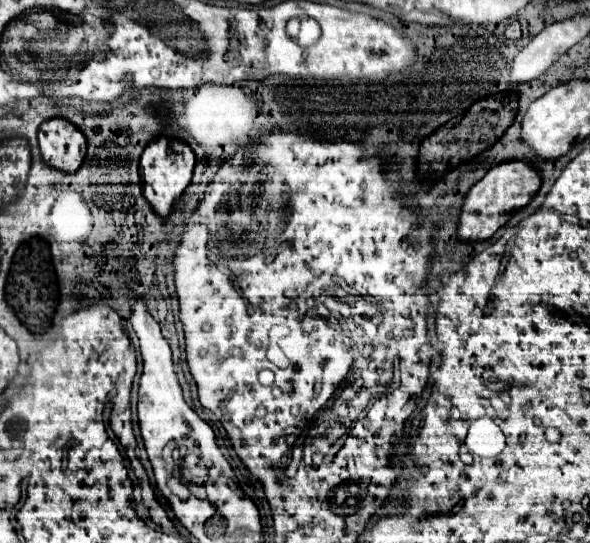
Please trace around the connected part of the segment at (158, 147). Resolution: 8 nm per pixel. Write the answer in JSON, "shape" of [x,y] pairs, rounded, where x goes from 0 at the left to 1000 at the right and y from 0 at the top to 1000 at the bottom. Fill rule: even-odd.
{"shape":[[[266,250],[246,269],[236,306],[239,306],[239,343],[246,365],[253,368],[259,387],[266,387],[266,394],[286,398],[293,390],[297,368],[310,357],[310,350],[324,335],[327,309],[331,309],[327,276],[317,269],[317,262],[297,250]]]}

